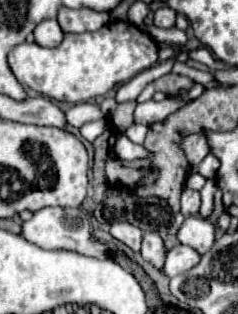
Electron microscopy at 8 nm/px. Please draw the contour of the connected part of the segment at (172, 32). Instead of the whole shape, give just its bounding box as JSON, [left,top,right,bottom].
[141,24,188,44]

